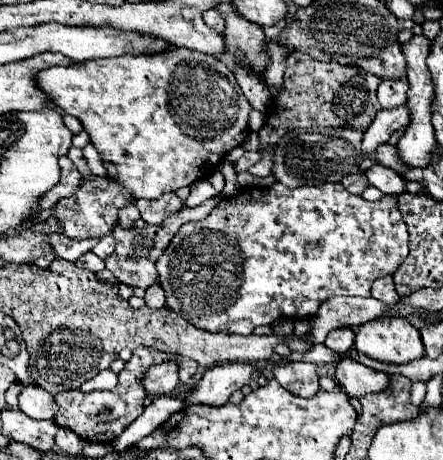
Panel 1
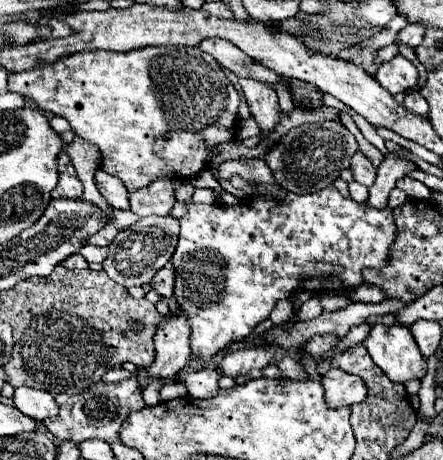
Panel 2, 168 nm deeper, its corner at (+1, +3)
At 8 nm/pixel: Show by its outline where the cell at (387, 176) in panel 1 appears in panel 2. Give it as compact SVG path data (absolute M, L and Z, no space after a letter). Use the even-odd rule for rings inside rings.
M361 152L353 156L351 172L353 172L353 180L363 186L371 186L375 182L375 166Z

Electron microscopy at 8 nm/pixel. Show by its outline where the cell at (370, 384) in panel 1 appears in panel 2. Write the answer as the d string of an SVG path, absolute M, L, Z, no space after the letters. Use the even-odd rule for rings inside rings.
M331 368L323 378L321 378L323 390L325 390L325 402L329 408L343 408L351 406L357 402L365 400L367 388L357 380L357 376L351 376L343 370Z

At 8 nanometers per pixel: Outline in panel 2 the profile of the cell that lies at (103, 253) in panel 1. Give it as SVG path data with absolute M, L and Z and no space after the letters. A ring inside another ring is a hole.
M87 244L87 246L83 246L83 248L79 250L79 254L81 254L87 262L103 262L105 256L107 256L107 248L99 248L99 246Z

